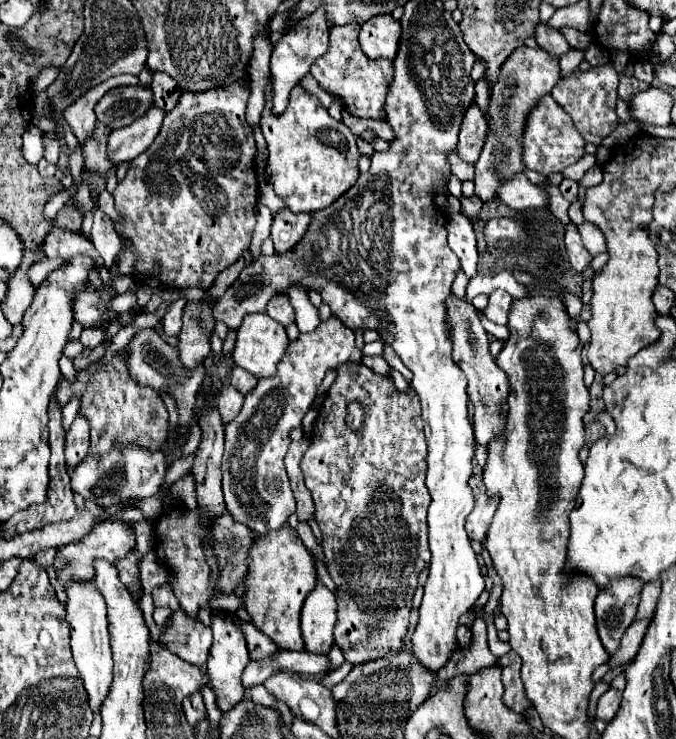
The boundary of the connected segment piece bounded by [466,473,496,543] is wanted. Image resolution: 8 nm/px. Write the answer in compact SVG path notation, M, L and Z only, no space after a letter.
M480 473L472 475L470 487L474 491L476 505L474 505L472 513L466 519L466 531L468 531L470 541L484 543L486 531L488 531L488 527L492 523L492 517L494 517L494 511L496 511L496 499L488 499L488 495L484 491L484 485L482 485L482 475Z

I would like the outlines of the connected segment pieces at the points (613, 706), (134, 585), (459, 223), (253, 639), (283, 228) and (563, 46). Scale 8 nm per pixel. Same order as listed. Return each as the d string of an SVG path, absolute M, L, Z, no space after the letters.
M608 689L600 699L598 699L598 709L596 709L596 717L602 719L602 721L612 721L618 707L620 707L620 699L622 699L622 693L616 691L616 689Z
M130 549L128 555L124 559L116 559L114 567L118 569L118 577L120 581L124 581L124 585L128 587L128 591L132 593L134 601L138 603L142 599L142 585L140 585L140 569L138 569L138 555L136 555L136 549Z
M454 213L450 215L446 229L448 229L448 245L458 255L462 271L468 277L474 277L478 267L478 249L472 223L462 213Z
M234 615L234 621L240 625L240 629L244 633L250 659L258 659L260 661L260 659L268 659L268 657L272 657L272 655L278 653L278 647L272 643L272 639L268 639L264 633L260 633L252 623L242 621L236 615Z
M288 207L280 209L270 227L270 239L274 241L276 251L288 251L292 243L298 243L300 235L304 235L304 227L310 223L310 213L292 213Z
M540 23L540 27L536 29L536 43L538 43L538 47L542 47L544 51L548 51L554 57L562 57L564 53L570 51L570 45L562 37L562 33L544 23Z

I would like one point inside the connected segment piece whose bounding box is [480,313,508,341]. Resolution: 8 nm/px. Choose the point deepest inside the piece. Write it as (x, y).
(499, 331)

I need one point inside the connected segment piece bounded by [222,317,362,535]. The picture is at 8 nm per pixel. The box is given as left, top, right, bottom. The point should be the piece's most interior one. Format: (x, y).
(256, 487)

